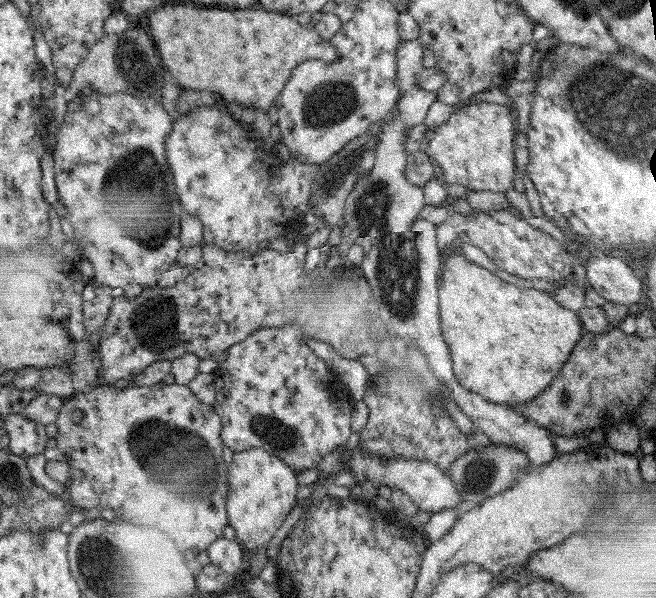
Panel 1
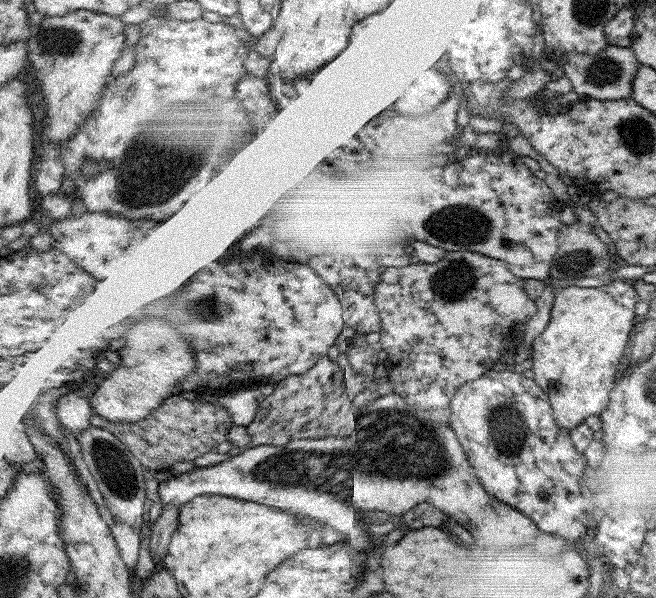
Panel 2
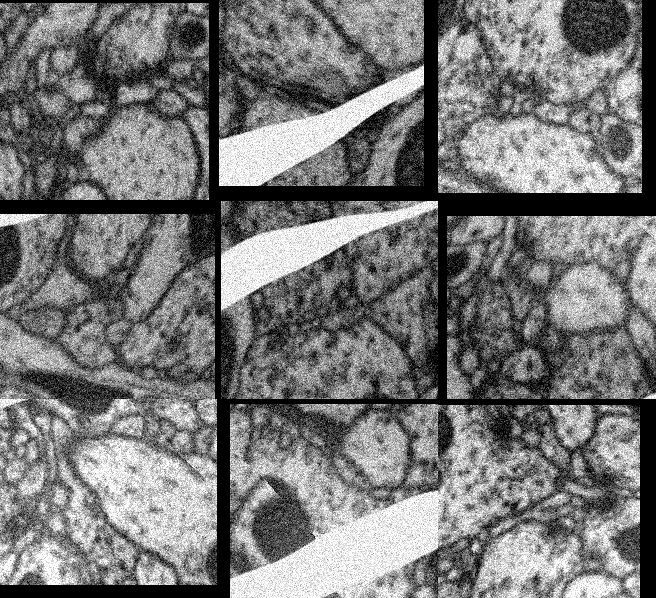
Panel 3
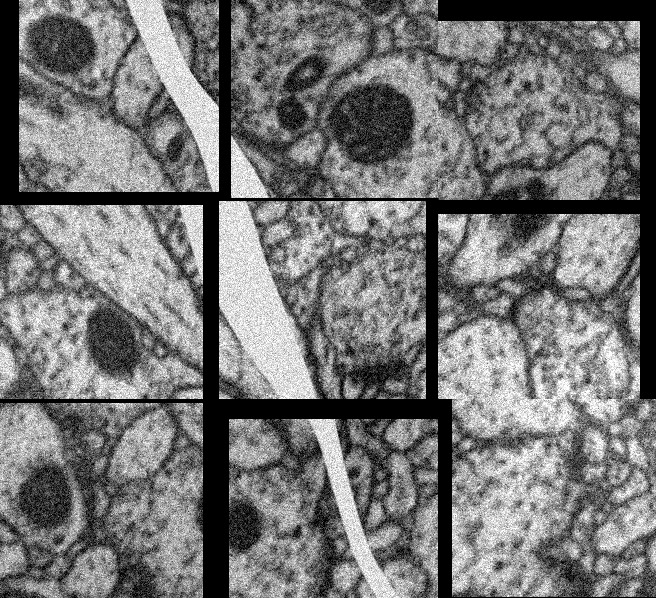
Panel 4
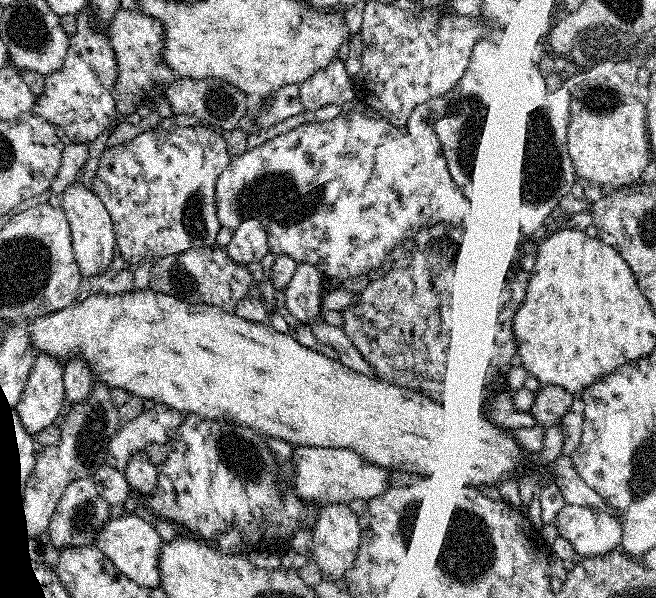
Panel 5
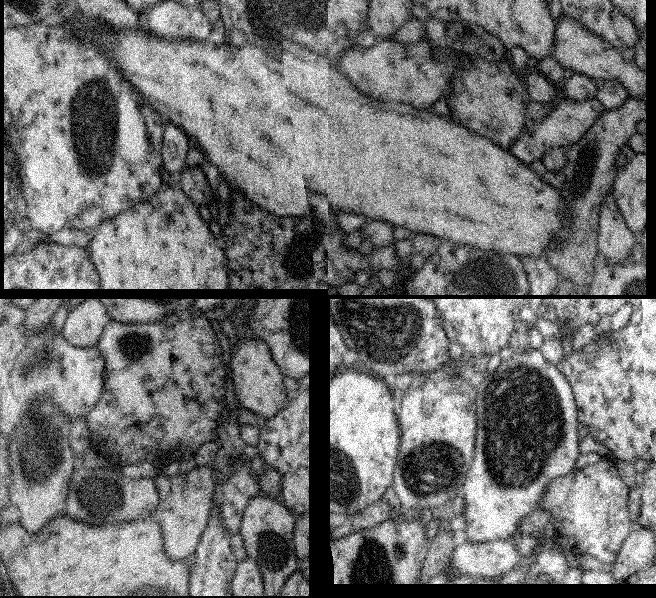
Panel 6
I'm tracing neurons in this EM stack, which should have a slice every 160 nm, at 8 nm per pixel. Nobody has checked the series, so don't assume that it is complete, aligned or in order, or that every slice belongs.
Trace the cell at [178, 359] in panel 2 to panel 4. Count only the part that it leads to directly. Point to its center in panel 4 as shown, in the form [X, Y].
[248, 440]

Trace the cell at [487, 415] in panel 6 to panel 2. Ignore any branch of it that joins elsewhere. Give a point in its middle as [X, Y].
[390, 456]

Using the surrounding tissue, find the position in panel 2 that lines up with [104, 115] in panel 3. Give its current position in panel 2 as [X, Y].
[185, 586]

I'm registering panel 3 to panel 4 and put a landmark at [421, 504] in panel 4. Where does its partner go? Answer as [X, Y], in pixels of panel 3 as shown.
[186, 61]

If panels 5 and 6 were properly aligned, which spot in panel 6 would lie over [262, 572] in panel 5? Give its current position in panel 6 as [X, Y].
[455, 1]

